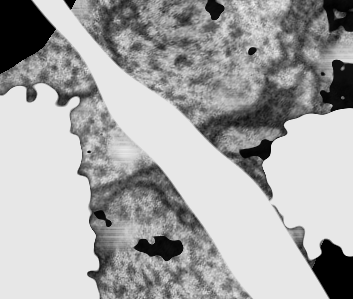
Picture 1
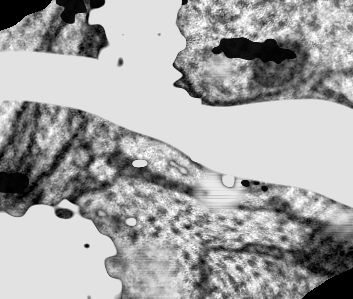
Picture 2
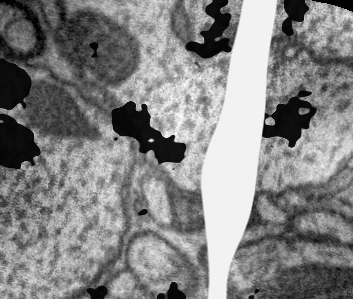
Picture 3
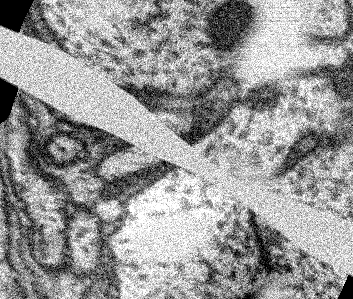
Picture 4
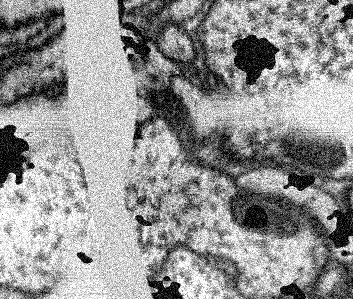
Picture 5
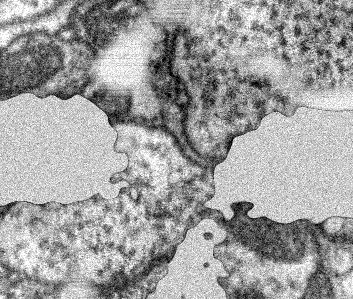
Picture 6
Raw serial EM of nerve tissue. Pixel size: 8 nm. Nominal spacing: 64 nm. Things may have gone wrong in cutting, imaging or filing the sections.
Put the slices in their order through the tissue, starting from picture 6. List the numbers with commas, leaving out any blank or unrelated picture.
6, 3, 1, 5, 4, 2

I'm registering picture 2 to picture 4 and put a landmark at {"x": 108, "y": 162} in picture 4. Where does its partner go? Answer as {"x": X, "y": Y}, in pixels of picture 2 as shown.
{"x": 127, "y": 137}

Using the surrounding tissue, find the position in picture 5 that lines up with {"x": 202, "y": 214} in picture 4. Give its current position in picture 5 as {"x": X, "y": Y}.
{"x": 149, "y": 197}

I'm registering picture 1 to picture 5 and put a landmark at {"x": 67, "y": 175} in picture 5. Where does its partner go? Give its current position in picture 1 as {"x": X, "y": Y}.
{"x": 249, "y": 32}

